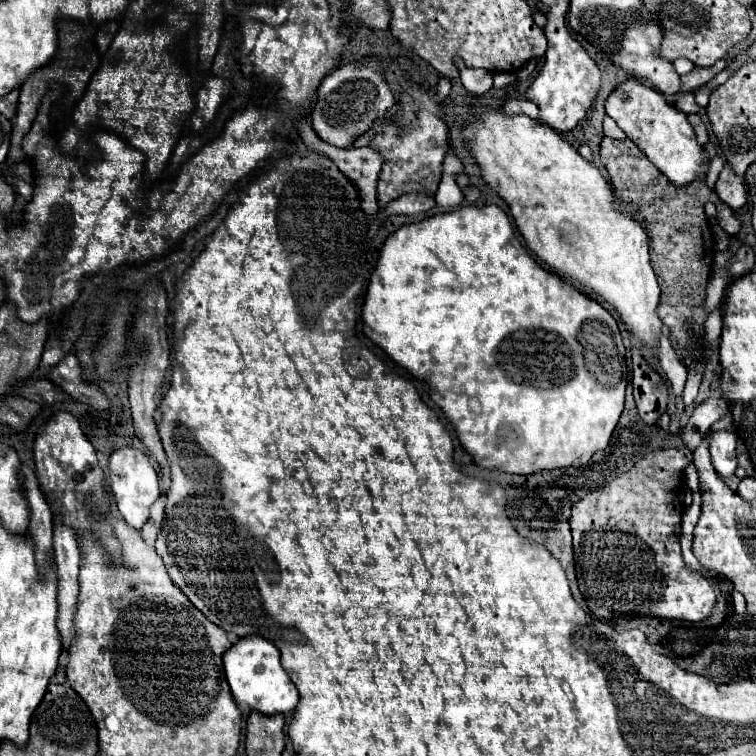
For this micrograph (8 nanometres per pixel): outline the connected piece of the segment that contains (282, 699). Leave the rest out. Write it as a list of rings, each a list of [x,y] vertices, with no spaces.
[[[261,636],[239,638],[223,654],[223,670],[237,704],[247,704],[249,708],[259,710],[263,714],[277,714],[277,712],[285,714],[297,706],[299,690],[291,682],[289,674],[283,670],[279,656],[281,654],[277,646]]]

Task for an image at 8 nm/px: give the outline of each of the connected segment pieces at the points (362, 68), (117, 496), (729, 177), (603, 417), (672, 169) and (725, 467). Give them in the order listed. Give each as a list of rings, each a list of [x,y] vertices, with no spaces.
[[[371,56],[367,60],[343,64],[335,72],[331,72],[319,86],[317,104],[311,112],[313,128],[321,140],[339,148],[351,148],[351,144],[365,134],[371,124],[383,116],[395,98],[379,70],[379,56]]]
[[[123,446],[123,448],[115,450],[109,456],[107,482],[109,482],[109,490],[113,494],[113,500],[115,500],[115,506],[121,514],[121,518],[129,526],[141,530],[143,524],[149,520],[149,510],[151,510],[153,502],[161,496],[159,478],[157,478],[157,472],[155,472],[153,464],[149,462],[149,458],[143,452],[139,452],[137,448],[129,448],[129,446]]]
[[[729,164],[723,166],[723,170],[719,174],[719,180],[715,184],[715,192],[733,210],[737,210],[737,208],[741,208],[745,204],[745,184],[743,184],[743,178],[737,178],[737,174],[733,172],[733,168]]]
[[[461,206],[455,212],[437,214],[421,222],[401,226],[397,232],[393,232],[385,240],[379,252],[377,266],[371,274],[361,310],[361,320],[363,320],[363,332],[371,342],[383,348],[385,354],[399,366],[403,366],[409,374],[413,374],[417,380],[423,380],[428,385],[431,399],[443,410],[445,418],[453,424],[461,446],[481,468],[503,470],[509,474],[535,474],[544,470],[577,467],[583,460],[585,466],[597,450],[607,448],[611,434],[623,412],[623,400],[627,388],[627,364],[625,364],[625,346],[621,340],[617,320],[597,300],[589,298],[587,294],[583,294],[557,274],[551,274],[545,268],[541,268],[521,246],[507,214],[499,206],[483,206],[483,208]]]
[[[627,78],[607,96],[605,110],[617,122],[617,126],[639,146],[639,150],[659,168],[659,172],[665,174],[675,186],[685,186],[695,178],[707,176],[707,166],[703,166],[703,156],[701,156],[701,144],[697,142],[695,132],[687,122],[687,116],[679,112],[667,98],[663,98],[659,90],[653,90],[649,84],[641,82],[639,78]]]
[[[727,430],[711,432],[711,438],[709,438],[711,462],[721,478],[735,474],[735,468],[737,468],[735,440],[737,440],[737,436],[733,432],[727,432]]]

